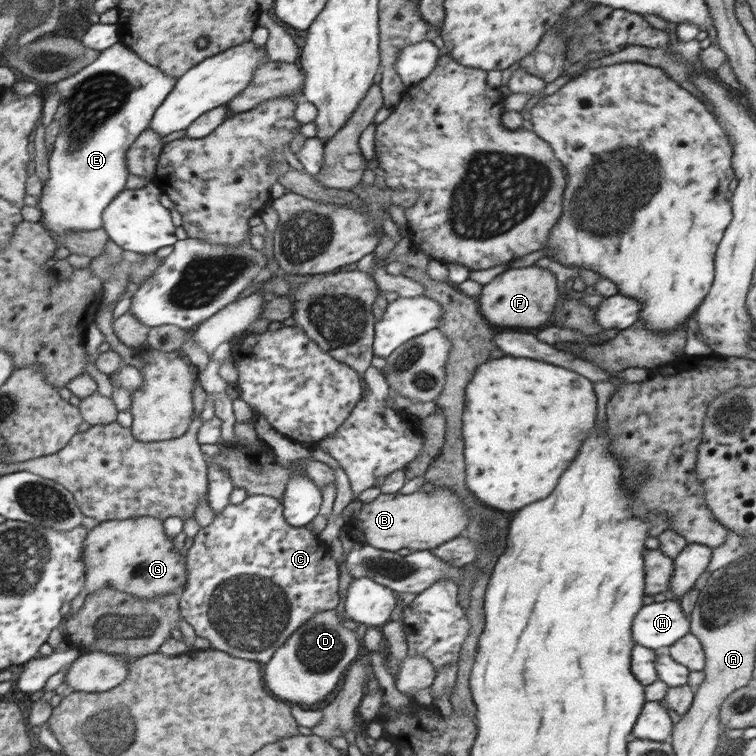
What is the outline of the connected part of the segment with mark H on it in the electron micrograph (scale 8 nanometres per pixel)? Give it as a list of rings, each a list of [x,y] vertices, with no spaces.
[[[672,597],[662,602],[649,601],[639,610],[632,630],[634,644],[658,653],[690,632],[690,614]]]

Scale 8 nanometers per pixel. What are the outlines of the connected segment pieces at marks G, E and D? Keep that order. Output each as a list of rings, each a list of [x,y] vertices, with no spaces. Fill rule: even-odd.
[[[138,517],[128,520],[100,522],[87,535],[85,554],[87,582],[85,590],[70,604],[69,614],[77,614],[85,606],[86,598],[105,587],[115,587],[139,599],[155,599],[171,594],[188,582],[186,552],[176,552],[165,532],[161,519]]]
[[[121,42],[102,50],[95,62],[77,74],[49,84],[44,95],[57,93],[60,97],[53,118],[61,123],[61,134],[53,144],[48,160],[49,179],[39,200],[40,210],[45,214],[43,225],[46,229],[53,230],[61,238],[64,233],[104,227],[104,211],[126,190],[130,174],[127,151],[150,128],[155,113],[171,94],[171,88],[175,84],[175,77],[165,74],[162,68],[149,64],[138,52]]]
[[[325,610],[290,634],[281,647],[263,664],[267,688],[279,700],[293,705],[310,707],[327,700],[339,684],[345,668],[357,658],[359,646],[355,632],[337,622],[335,610]]]

